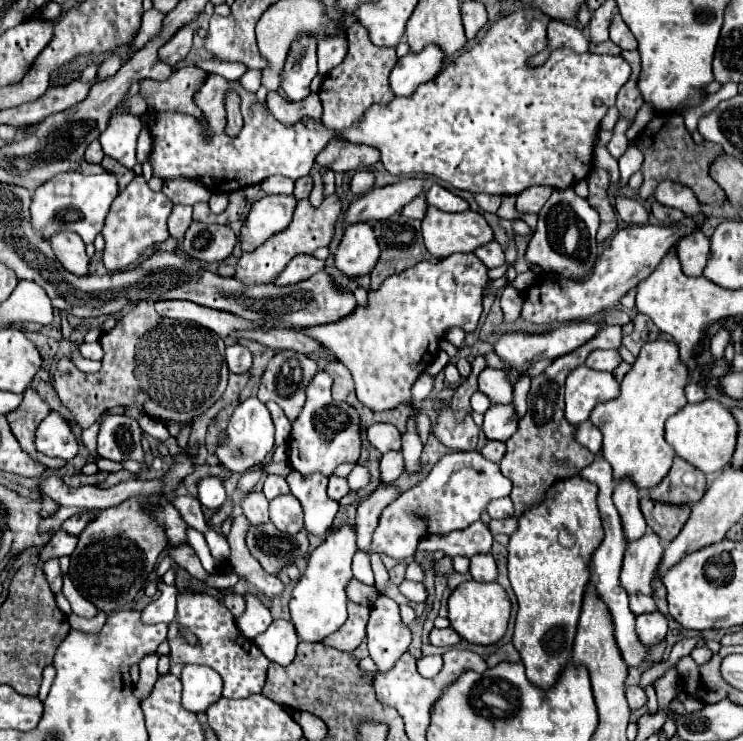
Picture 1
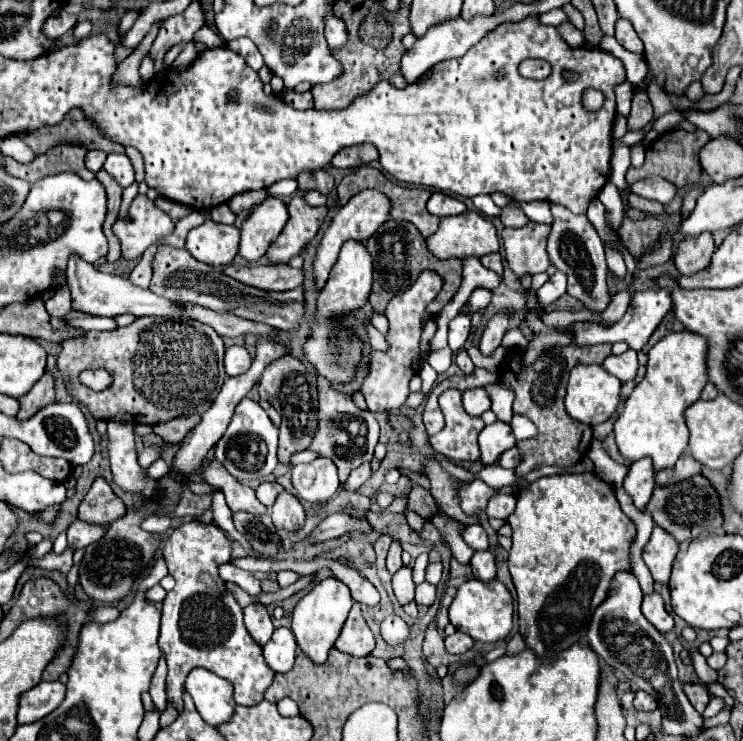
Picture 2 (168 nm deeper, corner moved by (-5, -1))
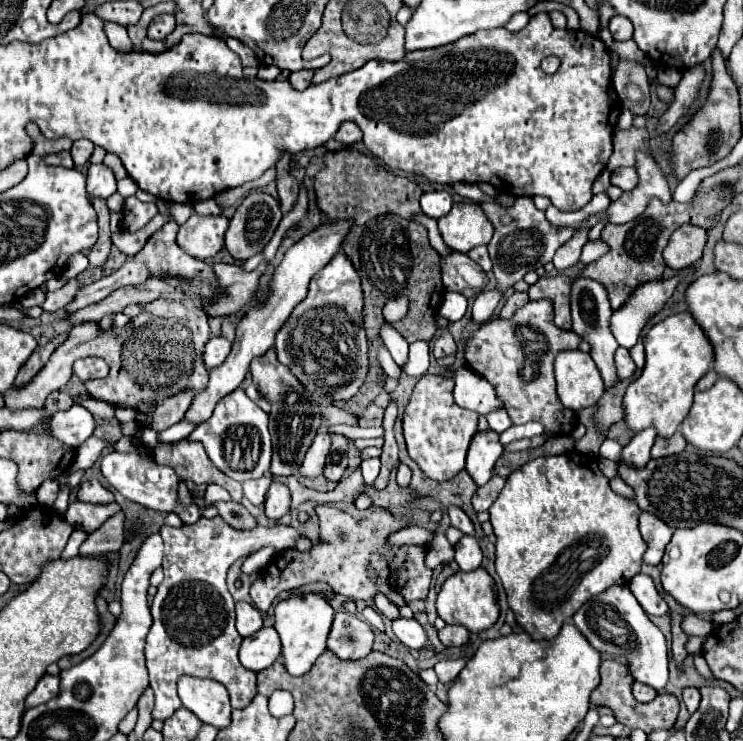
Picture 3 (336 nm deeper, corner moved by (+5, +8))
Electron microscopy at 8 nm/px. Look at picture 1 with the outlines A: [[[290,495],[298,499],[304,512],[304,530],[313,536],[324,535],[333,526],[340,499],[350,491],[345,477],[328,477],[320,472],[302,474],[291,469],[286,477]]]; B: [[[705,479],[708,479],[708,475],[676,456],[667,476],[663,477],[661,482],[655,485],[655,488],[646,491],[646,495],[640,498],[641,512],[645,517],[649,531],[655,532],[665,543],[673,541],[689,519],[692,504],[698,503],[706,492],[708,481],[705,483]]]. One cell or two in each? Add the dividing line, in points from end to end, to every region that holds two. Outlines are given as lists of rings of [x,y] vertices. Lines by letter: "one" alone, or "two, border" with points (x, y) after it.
A: two, border (328, 478), (326, 493), (337, 501)
B: two, border (646, 495), (651, 499), (667, 503), (691, 504)

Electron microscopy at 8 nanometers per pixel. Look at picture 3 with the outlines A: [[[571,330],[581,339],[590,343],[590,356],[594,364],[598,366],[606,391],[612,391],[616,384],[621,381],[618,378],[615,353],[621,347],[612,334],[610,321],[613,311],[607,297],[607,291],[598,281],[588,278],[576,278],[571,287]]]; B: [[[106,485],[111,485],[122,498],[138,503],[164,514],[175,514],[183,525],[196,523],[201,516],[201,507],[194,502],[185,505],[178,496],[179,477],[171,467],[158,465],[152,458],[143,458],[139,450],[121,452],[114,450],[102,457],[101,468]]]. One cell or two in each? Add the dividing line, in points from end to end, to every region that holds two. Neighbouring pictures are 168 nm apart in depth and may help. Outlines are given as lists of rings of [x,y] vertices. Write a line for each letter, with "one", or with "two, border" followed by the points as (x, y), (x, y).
A: one
B: one

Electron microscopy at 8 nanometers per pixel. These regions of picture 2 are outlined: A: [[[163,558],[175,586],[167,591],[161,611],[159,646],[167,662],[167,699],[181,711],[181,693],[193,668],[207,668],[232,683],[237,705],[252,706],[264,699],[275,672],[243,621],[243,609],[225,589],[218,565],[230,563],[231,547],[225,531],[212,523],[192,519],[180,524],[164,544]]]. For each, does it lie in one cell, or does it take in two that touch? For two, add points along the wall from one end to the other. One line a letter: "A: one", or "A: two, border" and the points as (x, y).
A: one

